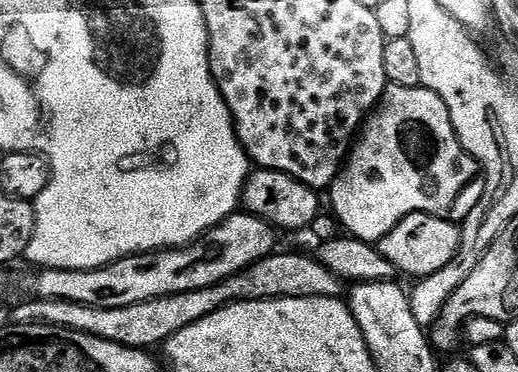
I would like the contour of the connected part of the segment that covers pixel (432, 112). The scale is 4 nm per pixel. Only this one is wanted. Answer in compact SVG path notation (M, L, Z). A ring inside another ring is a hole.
M439 102L431 103L418 105L409 116L404 108L385 107L379 113L380 121L372 137L355 145L346 175L331 189L331 211L339 227L362 245L378 245L379 240L386 239L399 226L400 219L408 220L411 216L449 222L468 220L480 199L481 204L485 199L485 185L480 180L468 180L460 169L459 158L452 156L461 147L447 108ZM436 156L440 161L436 161ZM447 156L452 156L448 164L444 161ZM367 188L377 191L376 208L368 204Z

